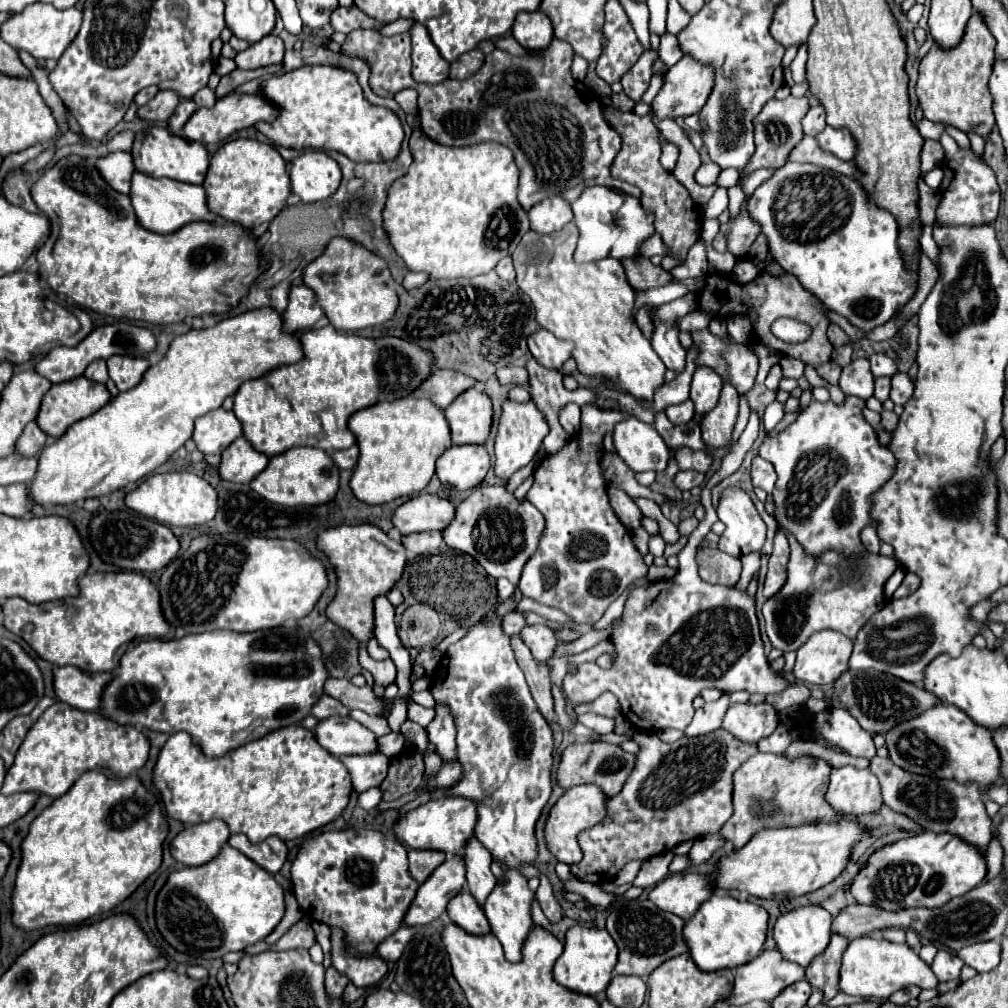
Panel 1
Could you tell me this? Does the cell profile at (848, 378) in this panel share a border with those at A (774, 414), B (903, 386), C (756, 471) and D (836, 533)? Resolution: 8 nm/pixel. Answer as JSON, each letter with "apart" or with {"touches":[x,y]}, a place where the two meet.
{"A":"apart","B":"apart","C":"apart","D":{"touches":[856,396]}}

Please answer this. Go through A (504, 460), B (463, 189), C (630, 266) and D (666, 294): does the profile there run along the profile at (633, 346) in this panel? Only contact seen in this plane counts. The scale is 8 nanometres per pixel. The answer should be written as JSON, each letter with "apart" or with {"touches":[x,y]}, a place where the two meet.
{"A":"apart","B":{"touches":[520,241]},"C":{"touches":[626,277]},"D":{"touches":[632,307]}}

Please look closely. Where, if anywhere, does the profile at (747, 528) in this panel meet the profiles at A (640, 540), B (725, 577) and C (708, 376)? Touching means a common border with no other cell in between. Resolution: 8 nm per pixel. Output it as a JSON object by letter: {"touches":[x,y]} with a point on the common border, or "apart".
{"A":"apart","B":{"touches":[727,552]},"C":"apart"}

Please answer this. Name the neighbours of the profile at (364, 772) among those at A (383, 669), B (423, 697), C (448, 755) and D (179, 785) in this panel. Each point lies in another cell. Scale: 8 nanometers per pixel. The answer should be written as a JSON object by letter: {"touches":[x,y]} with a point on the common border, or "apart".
{"A":"apart","B":"apart","C":"apart","D":{"touches":[348,772]}}

